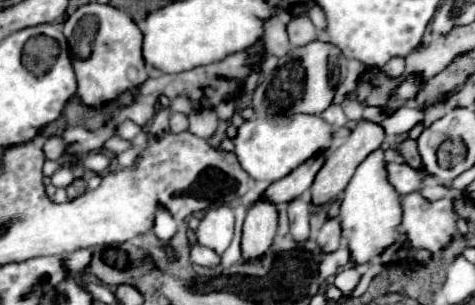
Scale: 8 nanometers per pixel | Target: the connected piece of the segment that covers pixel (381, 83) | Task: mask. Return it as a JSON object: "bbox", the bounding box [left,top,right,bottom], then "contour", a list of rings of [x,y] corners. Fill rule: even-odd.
{"bbox":[356,71,402,107],"contour":[[[366,71],[366,79],[362,83],[358,83],[358,89],[356,89],[356,95],[358,95],[358,101],[368,107],[368,105],[384,105],[388,101],[388,95],[390,91],[400,83],[402,79],[396,77],[388,77],[384,75],[382,71],[376,71],[376,73],[370,73]]]}

